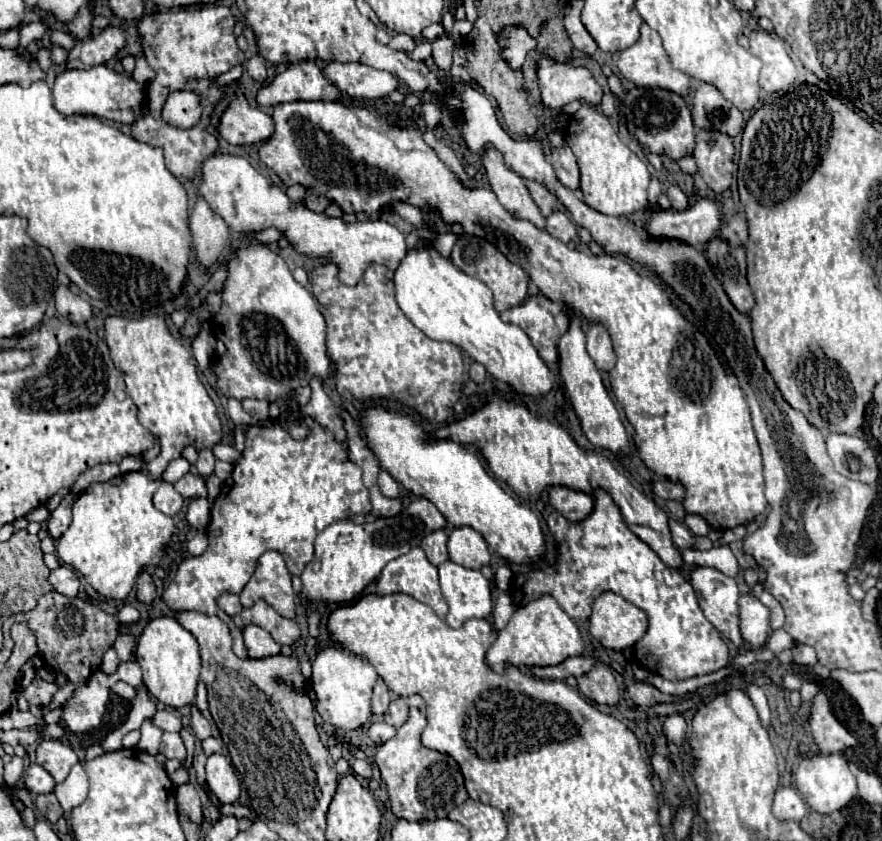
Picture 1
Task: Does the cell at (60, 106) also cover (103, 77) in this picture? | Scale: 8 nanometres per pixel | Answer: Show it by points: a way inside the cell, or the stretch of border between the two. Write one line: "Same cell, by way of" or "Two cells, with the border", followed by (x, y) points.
Same cell, by way of (100, 93)

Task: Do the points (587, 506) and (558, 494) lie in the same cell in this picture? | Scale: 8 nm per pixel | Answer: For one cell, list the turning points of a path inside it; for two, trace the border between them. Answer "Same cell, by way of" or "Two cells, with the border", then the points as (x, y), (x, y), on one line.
Same cell, by way of (583, 505), (561, 507)

